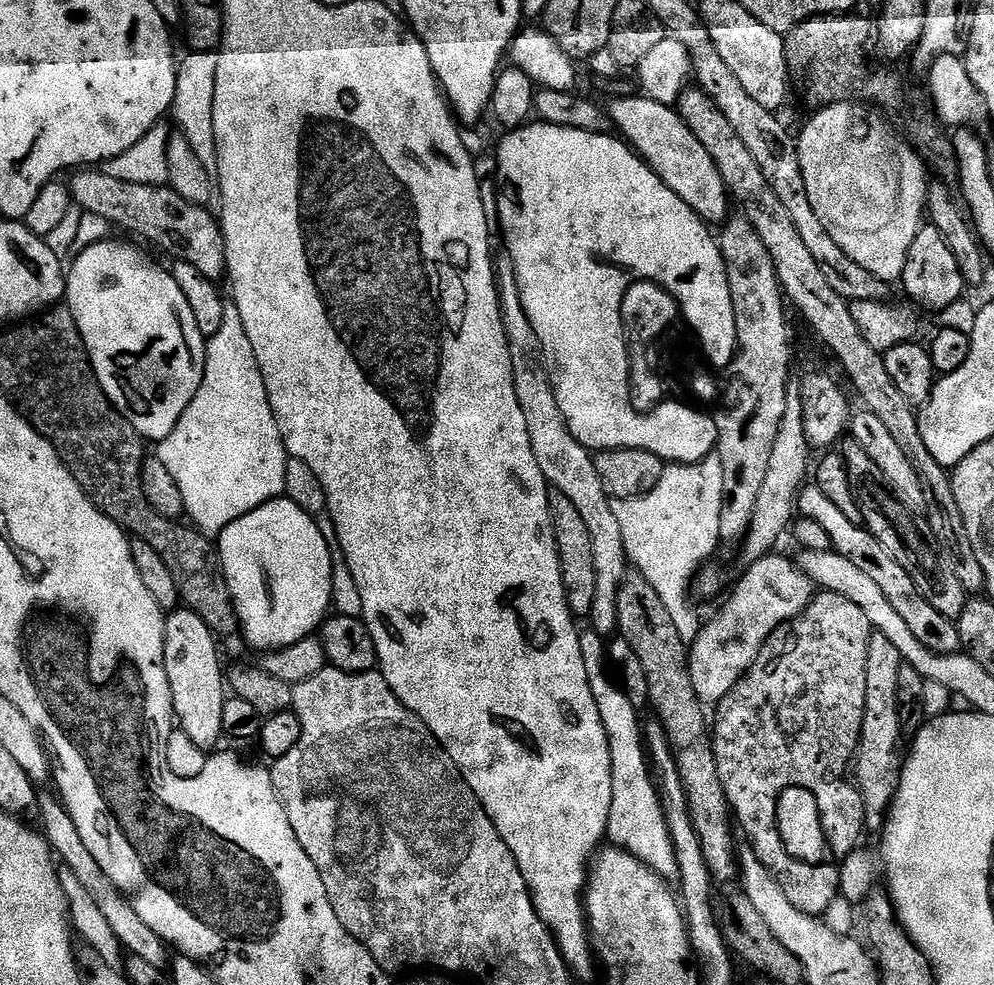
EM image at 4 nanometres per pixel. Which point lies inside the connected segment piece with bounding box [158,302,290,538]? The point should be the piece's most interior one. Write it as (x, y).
(225, 454)

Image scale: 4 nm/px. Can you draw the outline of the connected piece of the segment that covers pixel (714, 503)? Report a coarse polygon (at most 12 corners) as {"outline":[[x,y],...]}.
{"outline":[[722,462],[669,463],[645,496],[612,500],[627,559],[678,634],[720,535]]}

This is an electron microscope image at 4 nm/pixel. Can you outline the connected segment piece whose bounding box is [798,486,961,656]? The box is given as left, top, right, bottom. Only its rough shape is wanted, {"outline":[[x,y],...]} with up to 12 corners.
{"outline":[[815,486],[800,516],[830,534],[886,594],[910,634],[939,656],[961,651],[955,623],[919,596],[910,574],[863,523]]}

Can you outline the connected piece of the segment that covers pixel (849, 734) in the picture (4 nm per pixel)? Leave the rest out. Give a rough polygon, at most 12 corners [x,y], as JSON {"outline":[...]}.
{"outline":[[821,591],[711,721],[735,823],[789,902],[823,917],[839,867],[774,834],[814,794],[832,860],[866,813],[844,781],[872,623]]}

